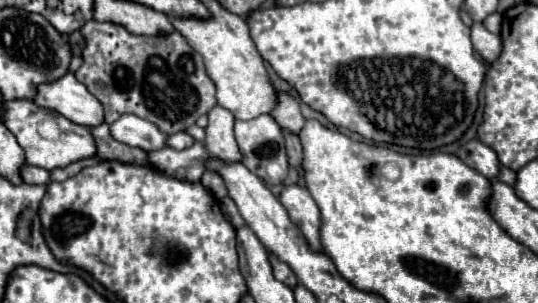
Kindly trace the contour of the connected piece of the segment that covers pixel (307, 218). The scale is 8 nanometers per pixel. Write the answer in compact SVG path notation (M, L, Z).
M300 184L284 186L280 192L280 202L290 214L290 220L302 230L302 234L310 242L310 248L322 250L320 248L320 210L314 198L310 196L310 192Z

